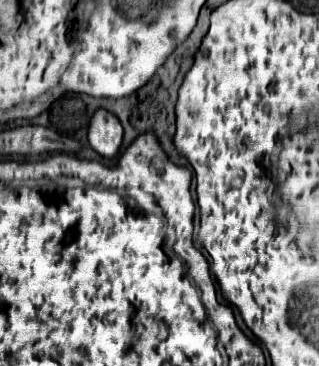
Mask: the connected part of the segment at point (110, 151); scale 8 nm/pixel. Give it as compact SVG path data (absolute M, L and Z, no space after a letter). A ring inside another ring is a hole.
M98 108L94 112L94 118L88 126L88 144L100 154L100 156L106 156L106 158L112 158L118 154L118 148L122 144L122 126L120 126L120 120L104 110L104 108Z

